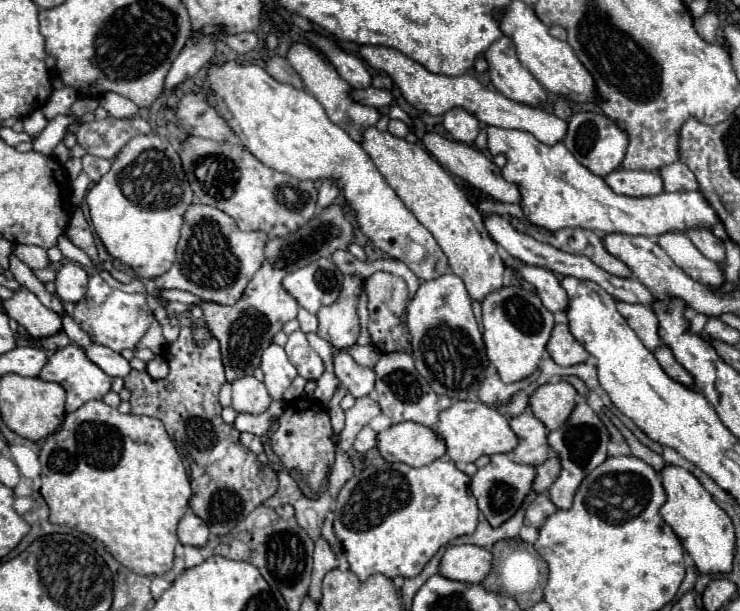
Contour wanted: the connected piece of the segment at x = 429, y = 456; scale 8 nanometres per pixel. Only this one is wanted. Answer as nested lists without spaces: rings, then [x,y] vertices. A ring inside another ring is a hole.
[[[405,421],[377,433],[377,449],[385,461],[423,467],[445,455],[445,443],[433,429]]]

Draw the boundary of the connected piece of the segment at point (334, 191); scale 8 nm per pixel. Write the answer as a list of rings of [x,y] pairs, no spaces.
[[[325,179],[321,183],[321,189],[319,189],[319,205],[329,207],[339,197],[339,193],[341,193],[341,189],[337,187],[337,181],[335,179]]]

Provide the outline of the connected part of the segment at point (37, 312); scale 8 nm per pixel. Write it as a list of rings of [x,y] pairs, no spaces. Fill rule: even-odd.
[[[19,287],[11,299],[3,299],[3,309],[33,337],[51,337],[61,331],[61,317],[49,311],[27,287]]]

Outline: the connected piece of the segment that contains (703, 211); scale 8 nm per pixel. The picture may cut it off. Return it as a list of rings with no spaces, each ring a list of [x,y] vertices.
[[[485,127],[487,131],[487,143],[491,155],[505,155],[507,165],[501,169],[501,175],[505,181],[517,185],[521,195],[521,209],[529,223],[543,227],[547,231],[559,231],[565,227],[581,227],[589,231],[603,231],[603,233],[627,233],[627,235],[647,235],[647,237],[659,237],[669,231],[681,231],[687,233],[689,227],[705,227],[713,229],[713,225],[719,223],[717,213],[705,199],[701,199],[701,193],[697,191],[677,191],[677,193],[661,193],[655,197],[627,197],[627,195],[613,195],[609,191],[609,185],[603,177],[593,175],[589,169],[585,169],[563,143],[555,143],[553,147],[545,147],[539,139],[533,139],[527,131],[509,131],[501,127]]]

